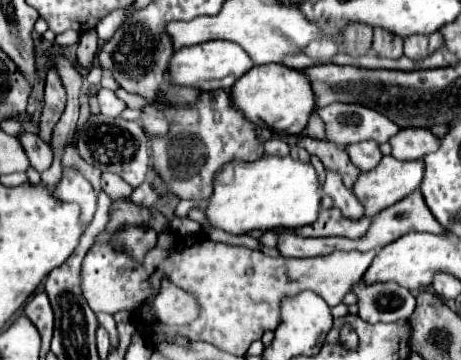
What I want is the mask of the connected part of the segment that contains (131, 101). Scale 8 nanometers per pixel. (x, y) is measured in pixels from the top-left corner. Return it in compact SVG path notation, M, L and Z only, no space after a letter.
M117 89L115 91L115 95L119 97L119 99L123 99L125 101L125 105L127 107L131 107L131 109L141 109L143 107L143 99L139 99L137 95L131 95L131 93L127 93L127 91L123 91L123 89Z

